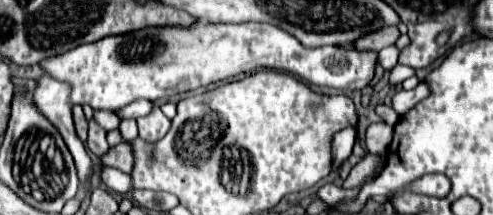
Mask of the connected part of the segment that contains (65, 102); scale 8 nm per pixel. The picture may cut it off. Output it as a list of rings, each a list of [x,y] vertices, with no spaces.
[[[47,75],[39,77],[37,83],[39,85],[33,91],[33,105],[61,133],[65,145],[69,147],[69,151],[71,151],[71,155],[75,159],[75,165],[77,165],[77,171],[79,171],[79,179],[83,181],[93,171],[91,171],[91,159],[89,159],[89,155],[85,151],[85,145],[83,145],[83,141],[77,139],[77,133],[75,133],[75,127],[73,127],[69,85],[67,83],[57,83],[55,79],[49,79]]]

